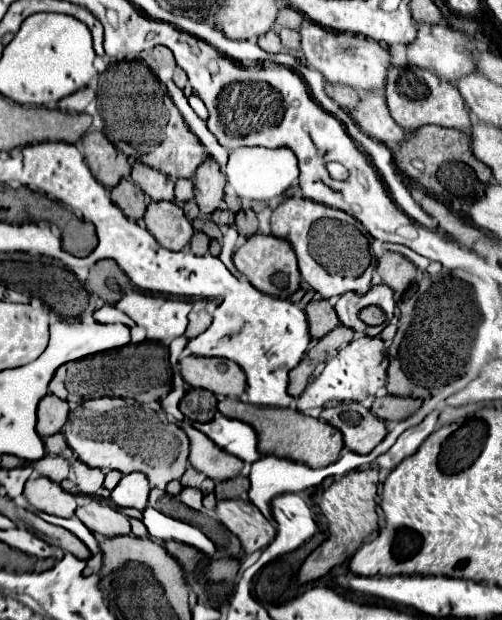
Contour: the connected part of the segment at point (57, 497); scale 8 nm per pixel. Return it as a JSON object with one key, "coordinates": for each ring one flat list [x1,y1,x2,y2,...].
{"coordinates":[[46,477,28,479,22,491,24,499,36,507,38,511,46,511,58,517,72,517,76,511,76,501,70,493,62,491,62,487]]}

